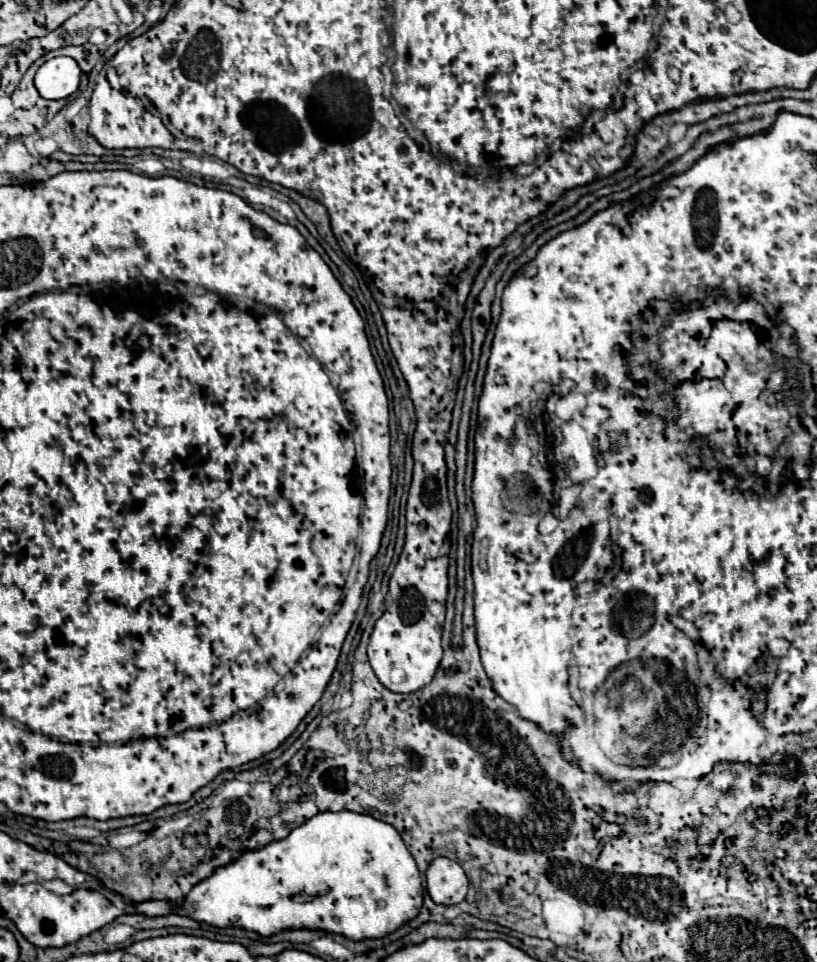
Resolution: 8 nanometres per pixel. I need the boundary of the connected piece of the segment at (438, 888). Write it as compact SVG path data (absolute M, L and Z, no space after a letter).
M435 858L427 870L427 892L435 904L459 904L467 894L463 868L449 858Z

